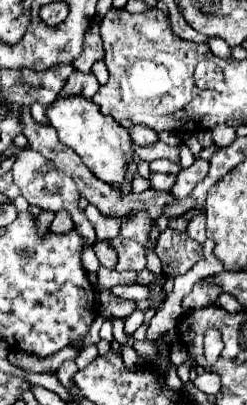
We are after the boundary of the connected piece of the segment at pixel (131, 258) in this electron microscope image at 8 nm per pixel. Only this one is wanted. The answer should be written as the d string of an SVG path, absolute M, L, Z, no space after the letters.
M118 236L113 240L109 240L109 244L115 248L117 252L119 265L115 270L123 272L126 270L142 271L146 267L147 259L145 257L144 248L134 240L129 240Z

